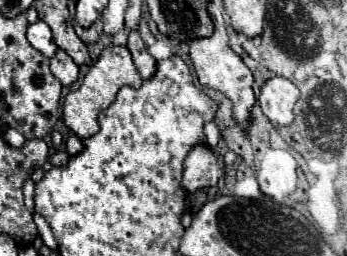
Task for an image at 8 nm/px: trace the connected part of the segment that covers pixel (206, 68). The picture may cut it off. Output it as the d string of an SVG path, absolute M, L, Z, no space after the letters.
M213 17L213 23L215 23L215 31L213 31L211 37L201 37L201 39L189 41L189 57L191 57L191 61L193 61L195 73L197 73L197 77L199 77L199 83L205 85L205 87L211 87L211 89L217 89L217 91L225 93L225 95L233 101L233 115L235 115L235 119L237 119L241 125L249 125L249 109L251 109L253 103L255 103L255 95L253 95L253 89L251 89L251 85L253 85L253 75L251 75L251 71L247 69L247 65L241 61L241 57L231 51L225 25L219 23L219 21L215 21L215 17Z

